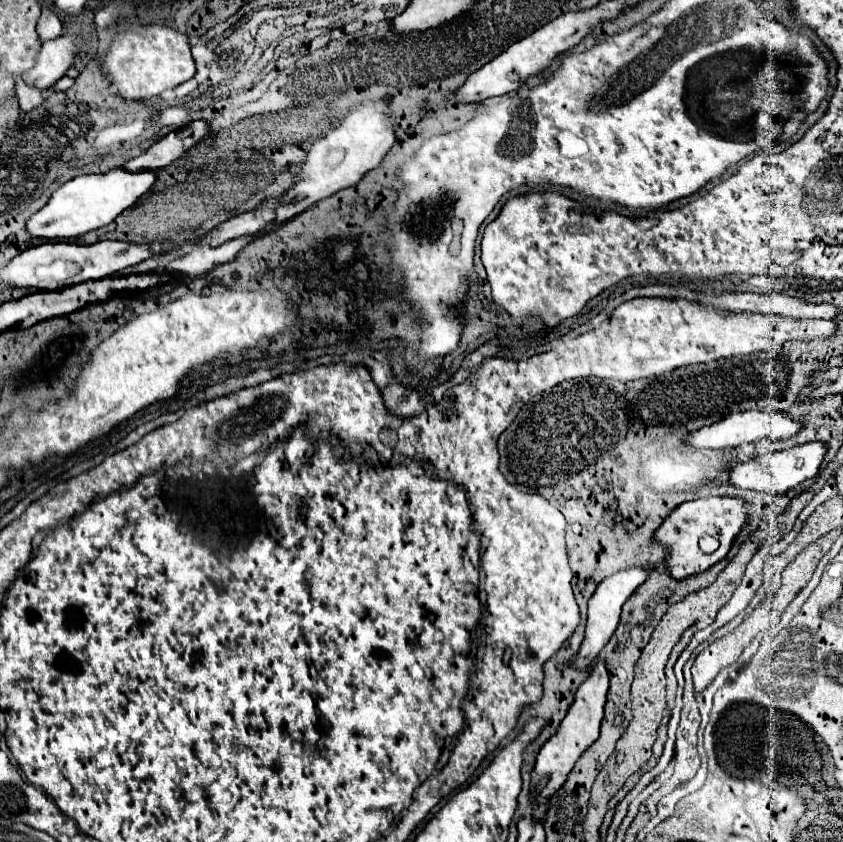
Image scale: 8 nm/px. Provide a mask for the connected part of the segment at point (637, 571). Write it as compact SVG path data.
M633 566L633 568L627 568L627 570L619 570L611 576L607 576L595 590L595 594L591 596L589 600L589 618L587 618L587 630L585 630L585 640L579 648L579 654L575 656L573 664L577 668L587 668L595 658L597 654L603 650L603 646L609 642L609 638L613 636L617 624L619 624L619 616L621 616L621 606L627 602L627 598L635 592L637 586L641 586L643 580L647 580L647 570L641 568L641 566Z

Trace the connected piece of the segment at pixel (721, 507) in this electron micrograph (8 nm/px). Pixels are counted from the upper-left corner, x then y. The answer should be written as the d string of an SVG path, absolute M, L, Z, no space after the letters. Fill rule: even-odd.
M731 496L697 498L697 500L689 500L681 506L677 506L655 532L655 540L659 540L669 552L667 566L671 570L671 576L687 578L687 576L699 574L699 572L711 568L713 564L717 564L719 560L723 560L731 548L731 542L747 526L749 520L751 520L751 502L747 502L743 498L731 498ZM705 534L719 540L719 548L711 554L705 554L699 548L699 538Z

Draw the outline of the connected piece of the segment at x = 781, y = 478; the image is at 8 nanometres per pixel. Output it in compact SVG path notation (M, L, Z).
M815 440L815 442L807 442L807 444L789 448L783 452L771 452L765 456L757 456L749 462L737 464L731 470L731 482L739 488L751 488L757 492L767 492L767 494L781 494L781 492L787 492L799 486L805 480L811 480L819 472L825 454L827 454L827 444Z

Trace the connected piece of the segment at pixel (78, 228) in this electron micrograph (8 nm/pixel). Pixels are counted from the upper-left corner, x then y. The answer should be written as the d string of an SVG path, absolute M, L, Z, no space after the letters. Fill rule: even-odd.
M123 168L109 170L107 174L77 176L59 186L49 198L49 202L27 220L25 228L33 238L47 238L47 240L75 238L87 234L91 230L111 224L125 208L135 204L137 198L153 186L153 182L155 182L155 172L131 174L125 172Z

